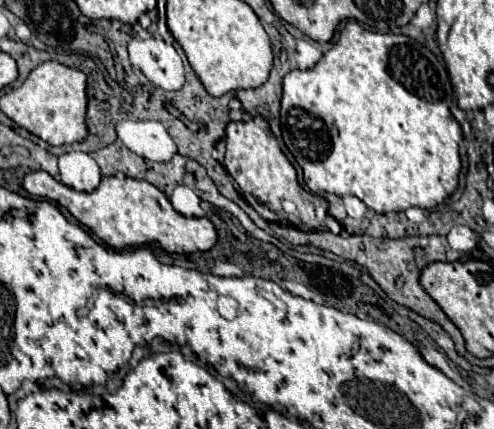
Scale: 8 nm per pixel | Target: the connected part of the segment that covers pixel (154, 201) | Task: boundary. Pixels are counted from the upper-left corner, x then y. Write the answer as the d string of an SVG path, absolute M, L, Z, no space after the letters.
M38 170L24 176L22 188L32 196L58 202L92 234L116 250L130 246L160 246L166 252L192 254L196 250L210 250L216 244L216 228L208 218L186 218L178 214L164 192L146 180L132 180L130 176L108 176L102 178L96 190L78 192L62 182L56 182L48 172Z

